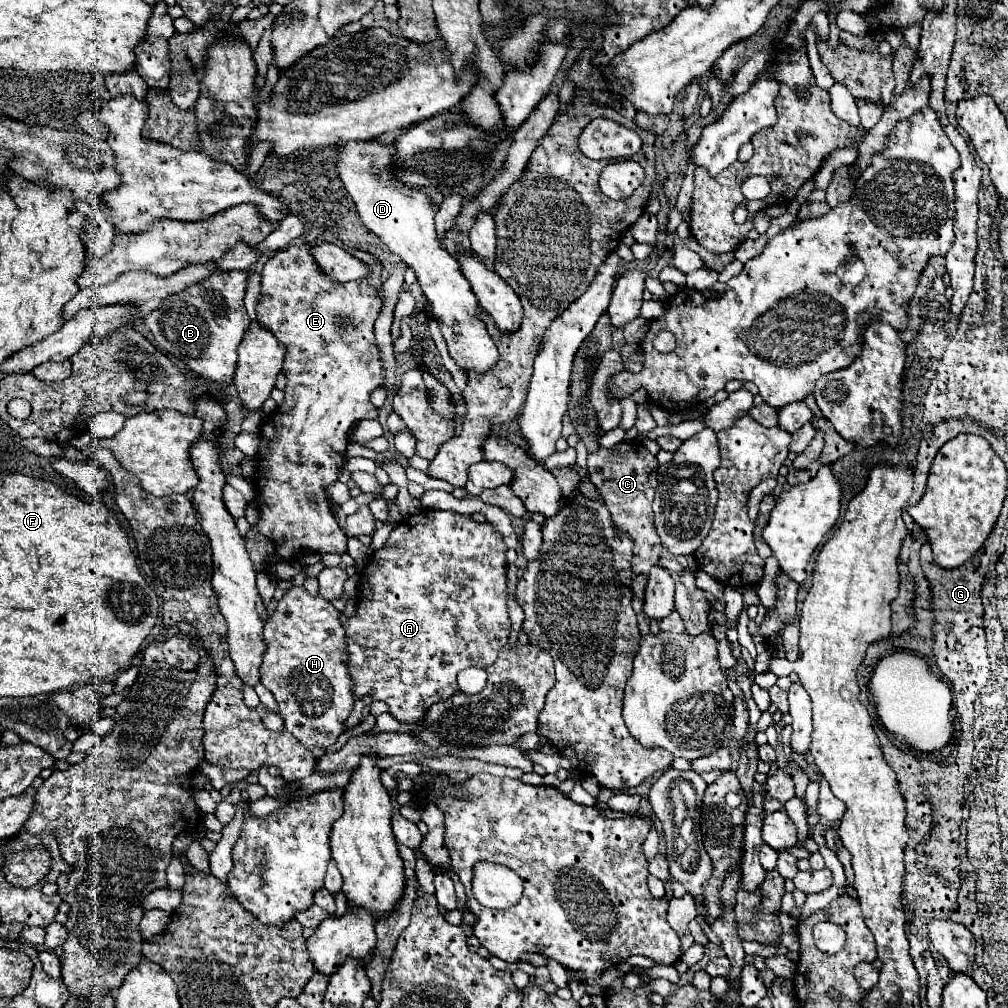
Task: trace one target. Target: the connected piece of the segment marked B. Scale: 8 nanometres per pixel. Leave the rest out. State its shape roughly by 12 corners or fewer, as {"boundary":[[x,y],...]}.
{"boundary":[[213,272],[143,318],[157,346],[229,386],[247,272]]}

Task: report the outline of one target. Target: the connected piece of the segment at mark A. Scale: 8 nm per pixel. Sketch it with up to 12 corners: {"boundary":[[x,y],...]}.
{"boundary":[[393,528],[341,616],[355,698],[403,724],[509,642],[503,536]]}

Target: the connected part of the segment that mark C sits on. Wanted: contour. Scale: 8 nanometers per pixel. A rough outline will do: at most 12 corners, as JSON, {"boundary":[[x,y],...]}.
{"boundary":[[637,442],[587,458],[633,576],[659,562],[657,458]]}

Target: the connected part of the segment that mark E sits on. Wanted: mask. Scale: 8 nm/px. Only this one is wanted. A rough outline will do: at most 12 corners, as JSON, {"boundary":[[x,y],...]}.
{"boundary":[[309,244],[261,272],[285,344],[261,428],[257,572],[345,550],[325,488],[377,420],[381,290],[337,284]]}

